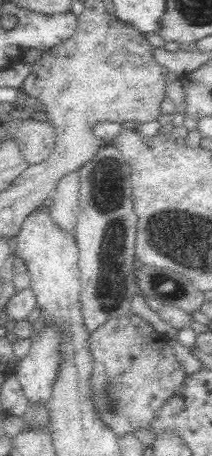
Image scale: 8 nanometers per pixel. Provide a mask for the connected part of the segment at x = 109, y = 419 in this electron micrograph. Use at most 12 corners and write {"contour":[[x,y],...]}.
{"contour":[[128,308],[87,341],[88,399],[118,438],[153,430],[185,385]]}

